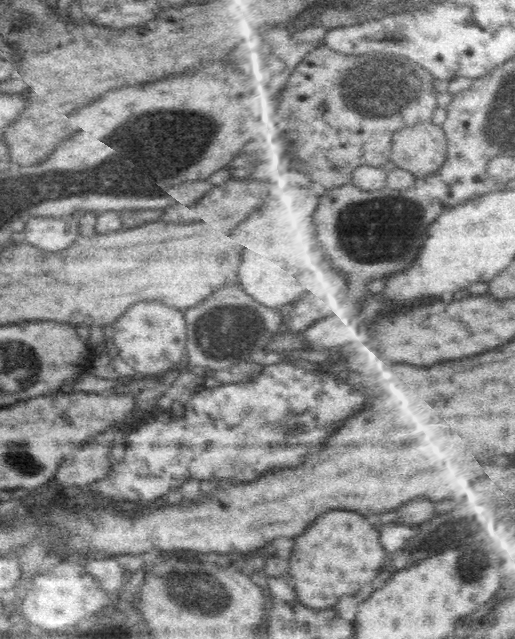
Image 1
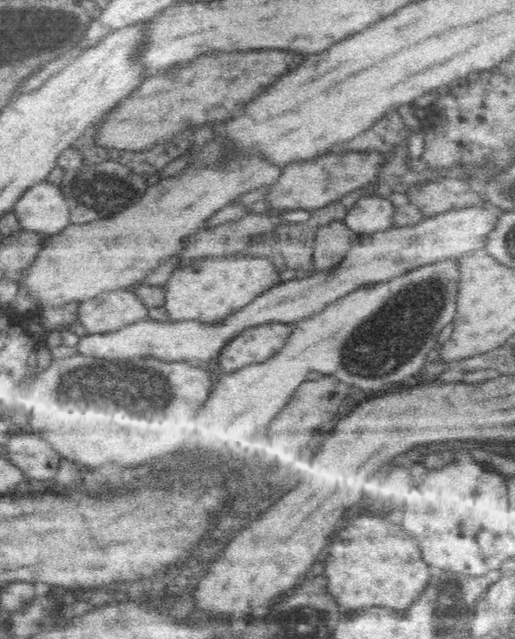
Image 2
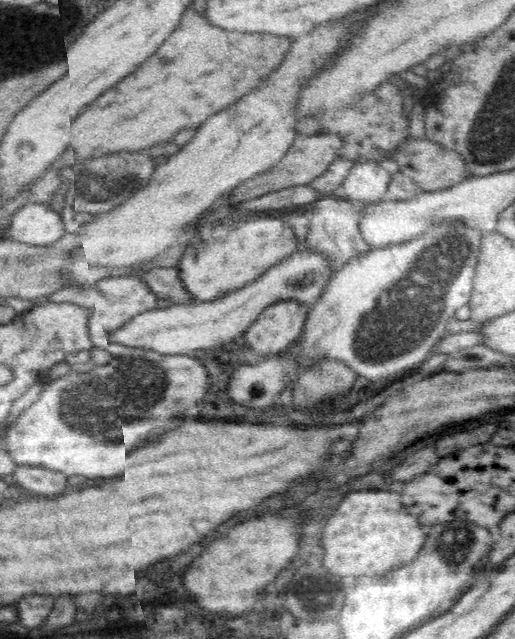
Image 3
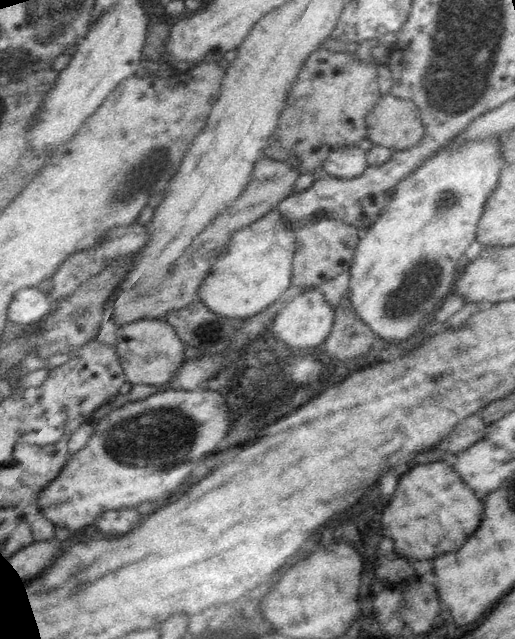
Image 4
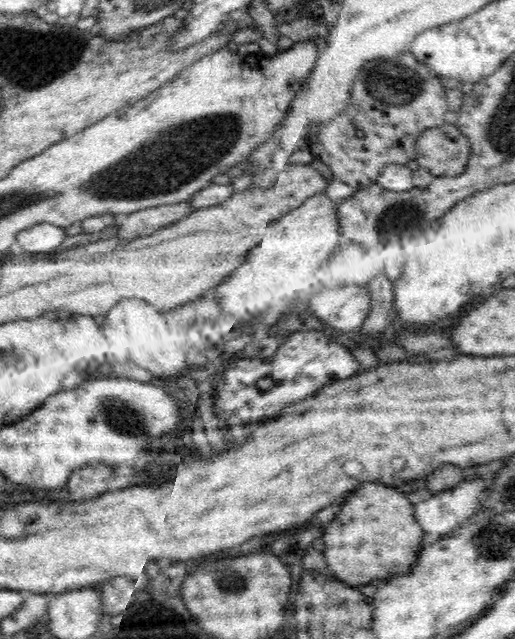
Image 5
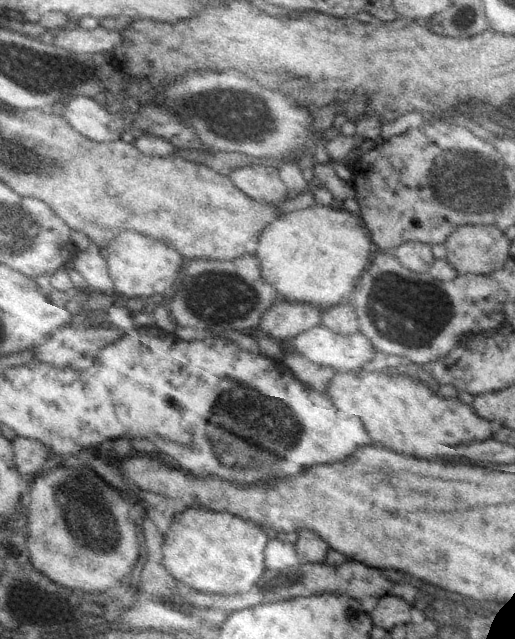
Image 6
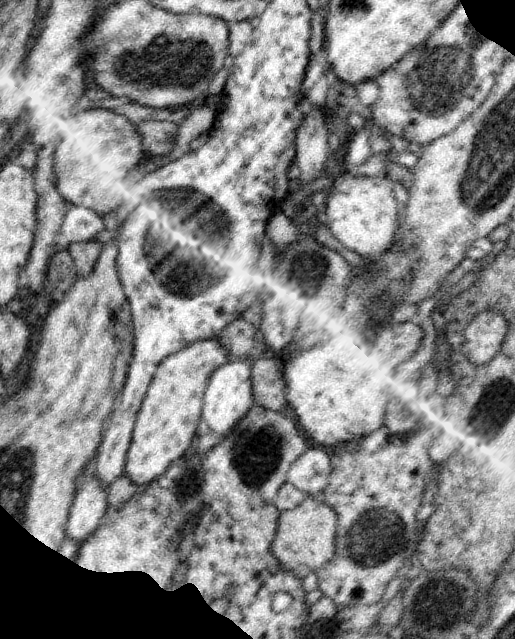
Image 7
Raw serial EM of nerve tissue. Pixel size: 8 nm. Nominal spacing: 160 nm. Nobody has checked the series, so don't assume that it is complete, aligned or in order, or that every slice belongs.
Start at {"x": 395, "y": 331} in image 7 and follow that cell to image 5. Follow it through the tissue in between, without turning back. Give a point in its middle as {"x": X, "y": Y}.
{"x": 143, "y": 223}

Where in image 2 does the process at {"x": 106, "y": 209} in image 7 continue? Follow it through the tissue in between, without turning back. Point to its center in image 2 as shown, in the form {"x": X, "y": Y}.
{"x": 375, "y": 563}

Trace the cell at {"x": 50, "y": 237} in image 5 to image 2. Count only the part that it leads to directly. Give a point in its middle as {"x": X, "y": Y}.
{"x": 43, "y": 209}

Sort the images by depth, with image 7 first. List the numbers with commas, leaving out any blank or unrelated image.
7, 6, 1, 5, 4, 3, 2

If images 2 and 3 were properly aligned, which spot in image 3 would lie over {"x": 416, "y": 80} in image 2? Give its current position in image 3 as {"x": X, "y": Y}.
{"x": 405, "y": 60}

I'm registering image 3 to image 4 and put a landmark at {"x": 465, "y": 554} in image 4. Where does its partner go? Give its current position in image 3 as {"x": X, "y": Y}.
{"x": 383, "y": 576}

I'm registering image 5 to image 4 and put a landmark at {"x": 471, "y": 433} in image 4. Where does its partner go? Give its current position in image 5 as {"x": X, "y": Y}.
{"x": 448, "y": 478}

